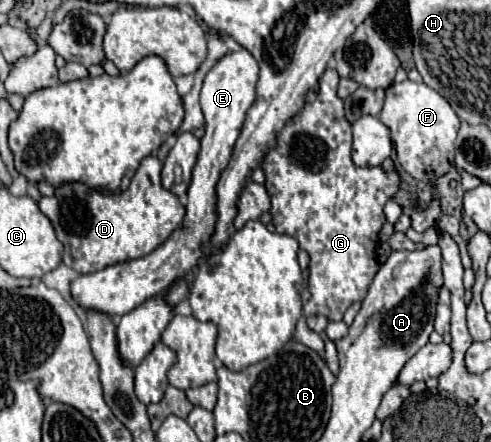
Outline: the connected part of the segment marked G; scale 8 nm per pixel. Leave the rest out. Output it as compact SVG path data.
M326 70L320 78L316 96L318 110L300 110L286 126L276 134L276 146L264 154L262 170L266 174L266 190L272 198L272 222L278 234L290 234L298 240L300 248L310 254L310 300L304 304L304 316L322 314L330 322L342 320L344 312L366 296L366 290L378 270L376 246L380 228L386 222L384 204L398 192L400 174L396 170L386 172L382 166L358 168L352 162L352 124L344 116L344 102L336 94L338 72Z

